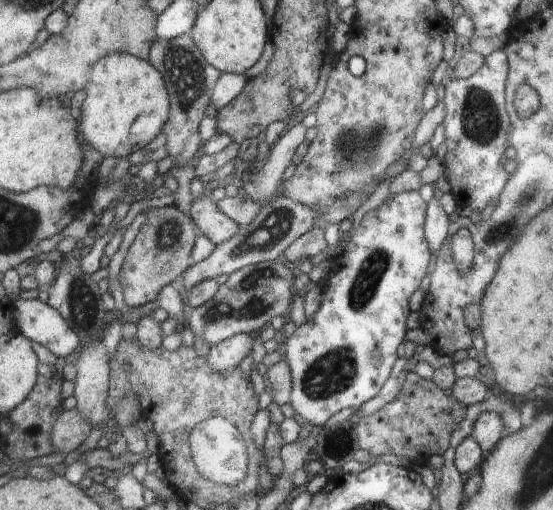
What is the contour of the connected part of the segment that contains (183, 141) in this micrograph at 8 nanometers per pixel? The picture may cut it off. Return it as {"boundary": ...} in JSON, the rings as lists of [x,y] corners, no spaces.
{"boundary":[[[190,33],[181,34],[171,40],[156,38],[147,60],[161,74],[171,98],[171,112],[165,124],[168,155],[173,158],[173,167],[185,166],[189,160],[195,158],[195,152],[199,152],[199,146],[202,144],[199,137],[199,123],[206,116],[205,110],[222,73],[205,60]]]}

